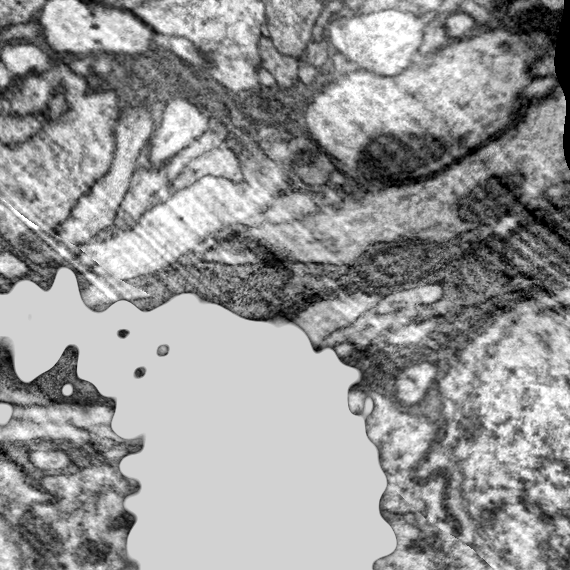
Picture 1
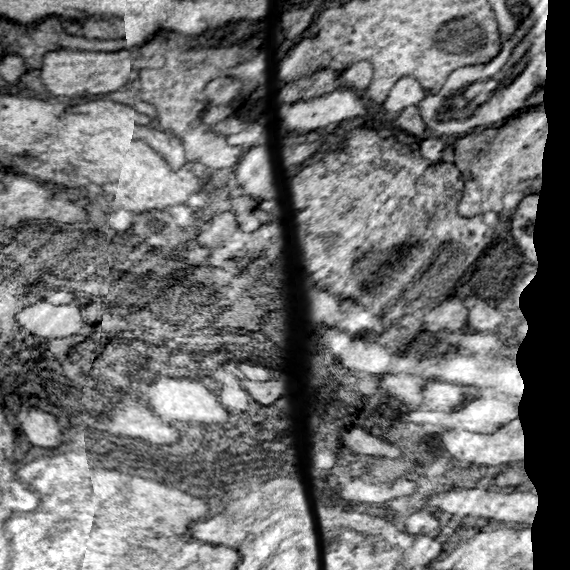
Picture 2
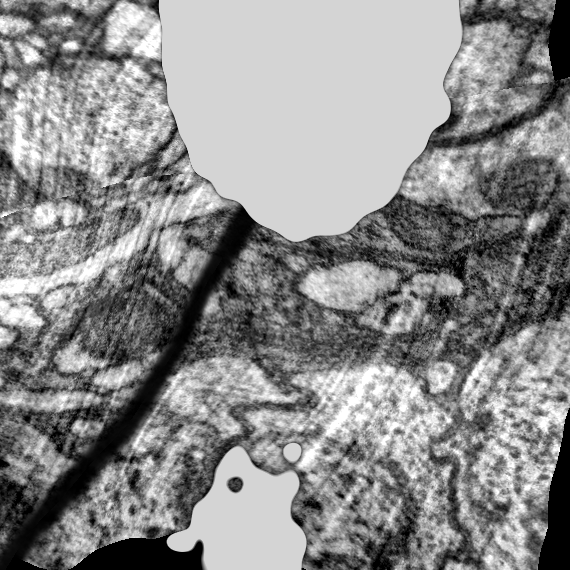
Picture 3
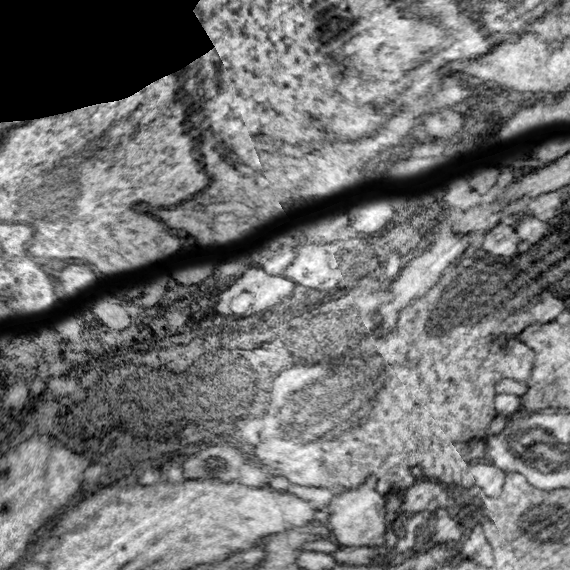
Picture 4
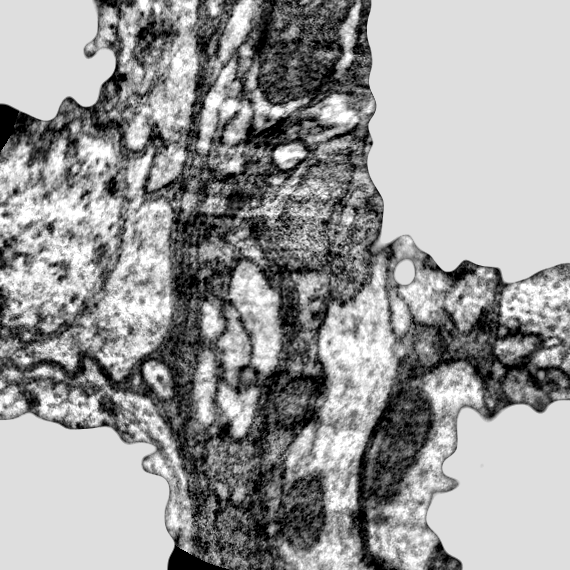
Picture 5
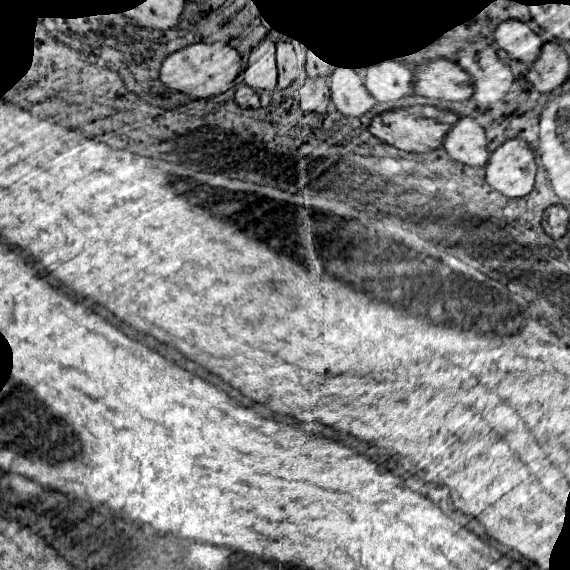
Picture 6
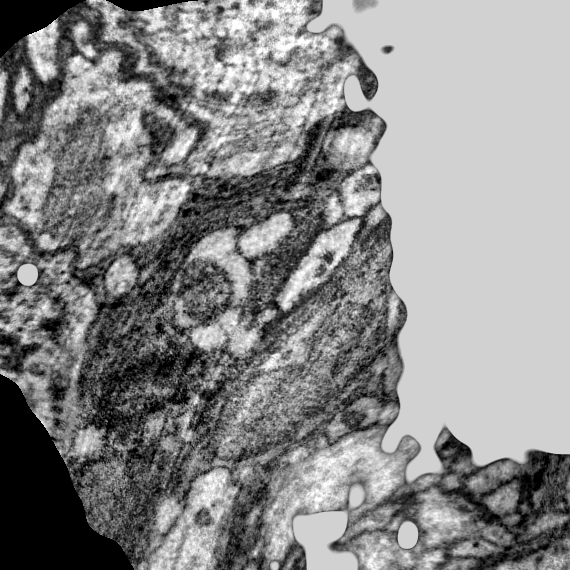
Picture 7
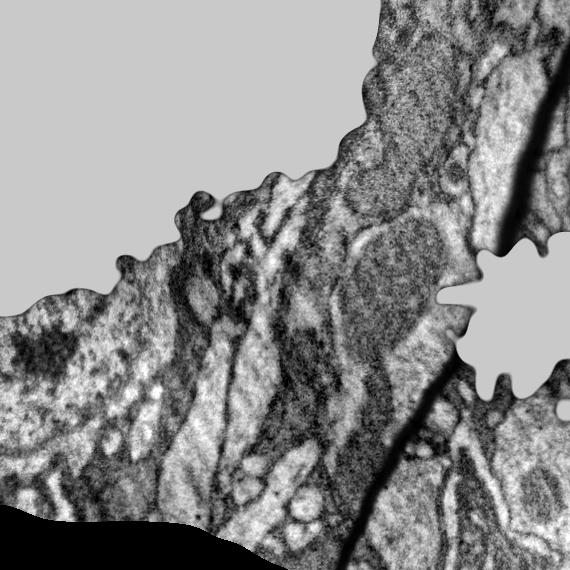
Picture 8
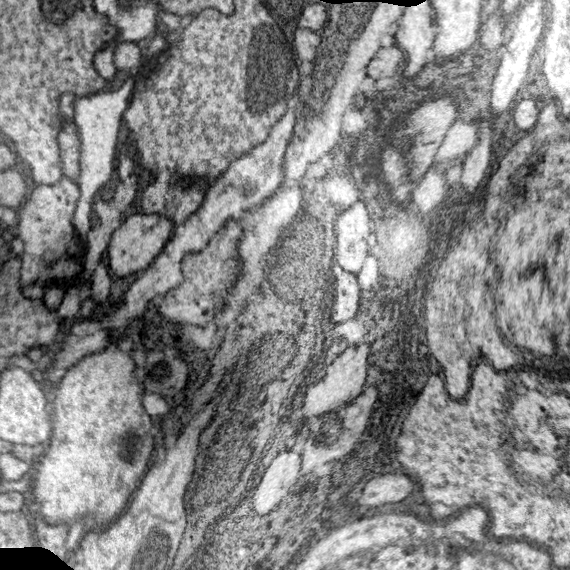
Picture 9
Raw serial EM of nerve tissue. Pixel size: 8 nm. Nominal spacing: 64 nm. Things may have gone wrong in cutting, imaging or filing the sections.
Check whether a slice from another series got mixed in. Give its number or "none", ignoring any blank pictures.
6

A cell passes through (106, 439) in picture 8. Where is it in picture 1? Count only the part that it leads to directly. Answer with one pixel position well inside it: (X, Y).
(42, 460)

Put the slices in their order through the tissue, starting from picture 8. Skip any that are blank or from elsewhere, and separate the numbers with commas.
8, 7, 4, 2, 9, 3, 1, 5

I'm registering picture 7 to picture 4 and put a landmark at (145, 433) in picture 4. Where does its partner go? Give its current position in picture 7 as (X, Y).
(282, 420)

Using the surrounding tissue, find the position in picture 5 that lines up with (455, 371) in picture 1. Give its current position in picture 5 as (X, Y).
(154, 412)

